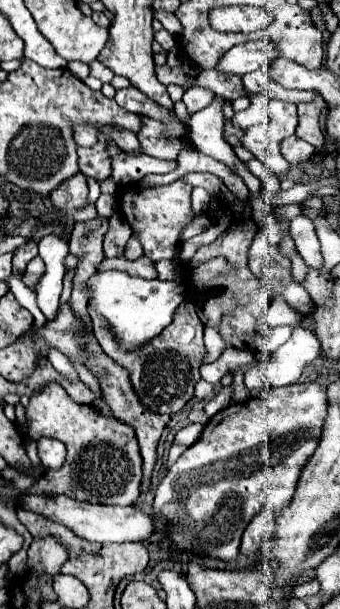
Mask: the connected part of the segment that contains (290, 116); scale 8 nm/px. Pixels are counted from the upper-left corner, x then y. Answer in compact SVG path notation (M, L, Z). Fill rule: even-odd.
M271 100L267 106L267 120L259 126L247 128L241 144L249 152L253 152L261 162L265 162L275 176L283 178L291 170L291 164L281 156L279 142L285 136L295 134L295 126L297 126L295 106Z

